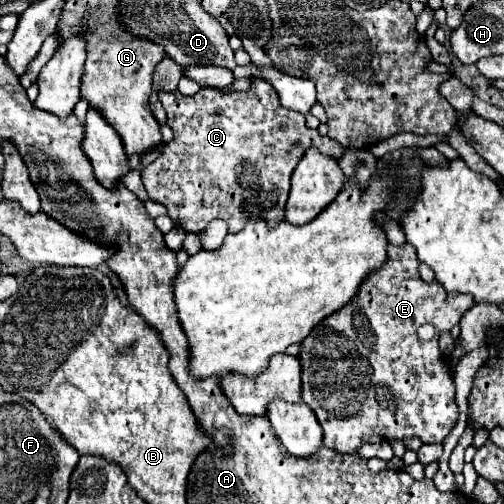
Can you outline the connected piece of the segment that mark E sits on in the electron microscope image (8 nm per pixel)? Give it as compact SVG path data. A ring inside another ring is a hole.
M410 244L388 246L388 266L376 270L376 274L364 282L364 290L360 290L344 310L320 322L302 342L302 400L314 410L324 430L324 446L342 454L352 454L364 444L382 440L396 442L420 438L426 444L444 442L454 430L460 410L448 360L438 348L438 336L444 330L452 330L472 304L468 294L446 292L436 280L424 282L418 276L418 258ZM426 322L434 324L436 336L430 342L420 342L416 330Z

